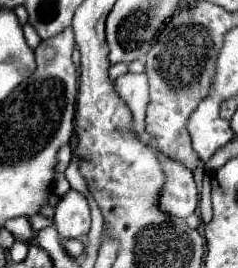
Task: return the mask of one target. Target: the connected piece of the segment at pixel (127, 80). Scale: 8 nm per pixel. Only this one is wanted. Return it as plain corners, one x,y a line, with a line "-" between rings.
125,72
121,74
117,80
115,80
115,90
117,94
127,102
127,106
131,108
133,112
133,130
141,136
143,142
153,144
153,138
145,132
145,108
149,104
149,98
147,98
147,76
145,74
133,74
133,72

